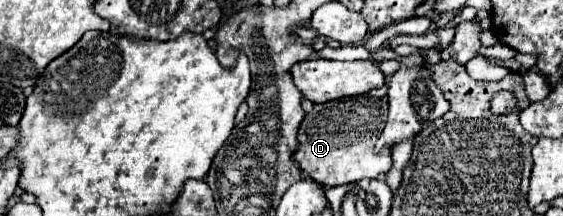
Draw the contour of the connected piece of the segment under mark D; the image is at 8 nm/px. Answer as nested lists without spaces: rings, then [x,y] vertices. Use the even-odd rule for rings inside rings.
[[[370,94],[316,104],[314,110],[304,116],[298,132],[300,146],[294,158],[300,164],[302,172],[324,186],[340,186],[386,174],[392,168],[390,150],[388,154],[374,152],[374,144],[386,124],[386,112],[386,98],[374,98]]]

